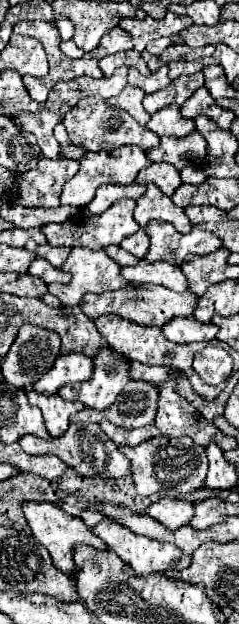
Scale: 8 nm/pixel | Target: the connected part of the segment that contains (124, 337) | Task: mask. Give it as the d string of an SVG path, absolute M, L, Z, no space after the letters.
M106 314L106 316L102 316L102 318L96 318L96 328L98 328L98 332L106 338L106 342L108 342L114 350L126 354L126 356L132 358L132 360L142 362L142 364L150 364L150 366L154 366L154 364L162 366L162 364L164 364L164 366L178 368L180 372L184 372L184 374L188 376L188 380L190 380L194 392L196 392L200 398L206 398L206 402L214 400L214 398L220 394L221 390L218 389L218 386L210 386L210 384L202 382L200 376L198 376L198 374L194 372L194 368L192 368L192 360L194 360L196 350L202 350L202 348L206 346L206 342L174 344L174 342L170 342L170 340L164 338L164 334L162 334L160 328L146 328L146 326L136 324L136 322L118 318L116 314Z

